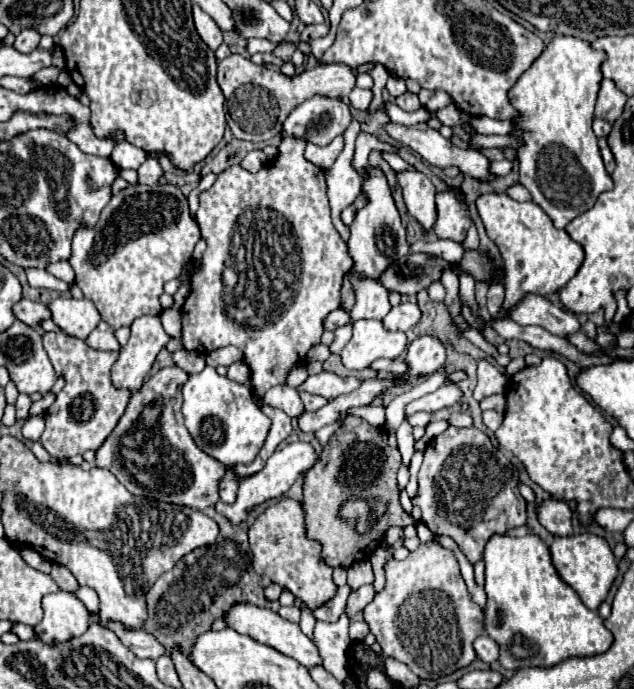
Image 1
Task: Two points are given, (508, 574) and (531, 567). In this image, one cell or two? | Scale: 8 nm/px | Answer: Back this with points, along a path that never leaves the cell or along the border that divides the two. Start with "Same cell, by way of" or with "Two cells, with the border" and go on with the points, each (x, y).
Same cell, by way of (519, 562)

